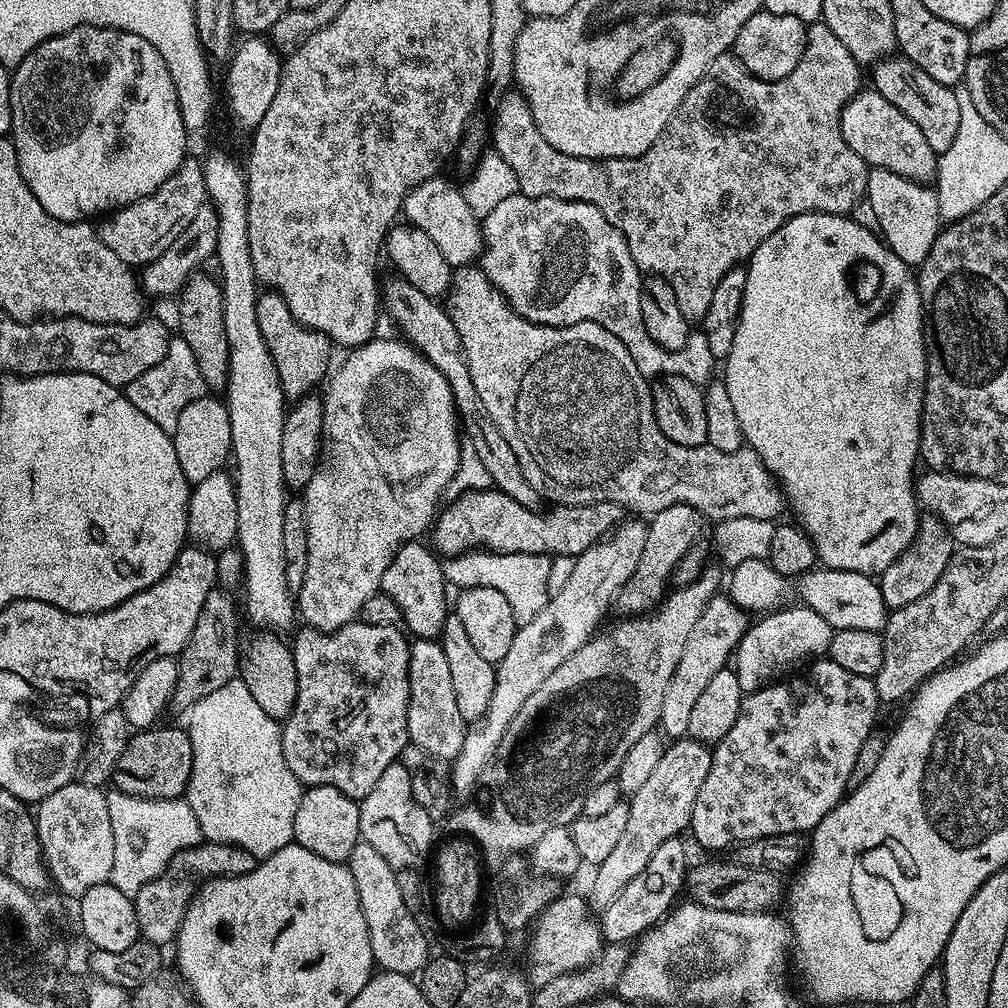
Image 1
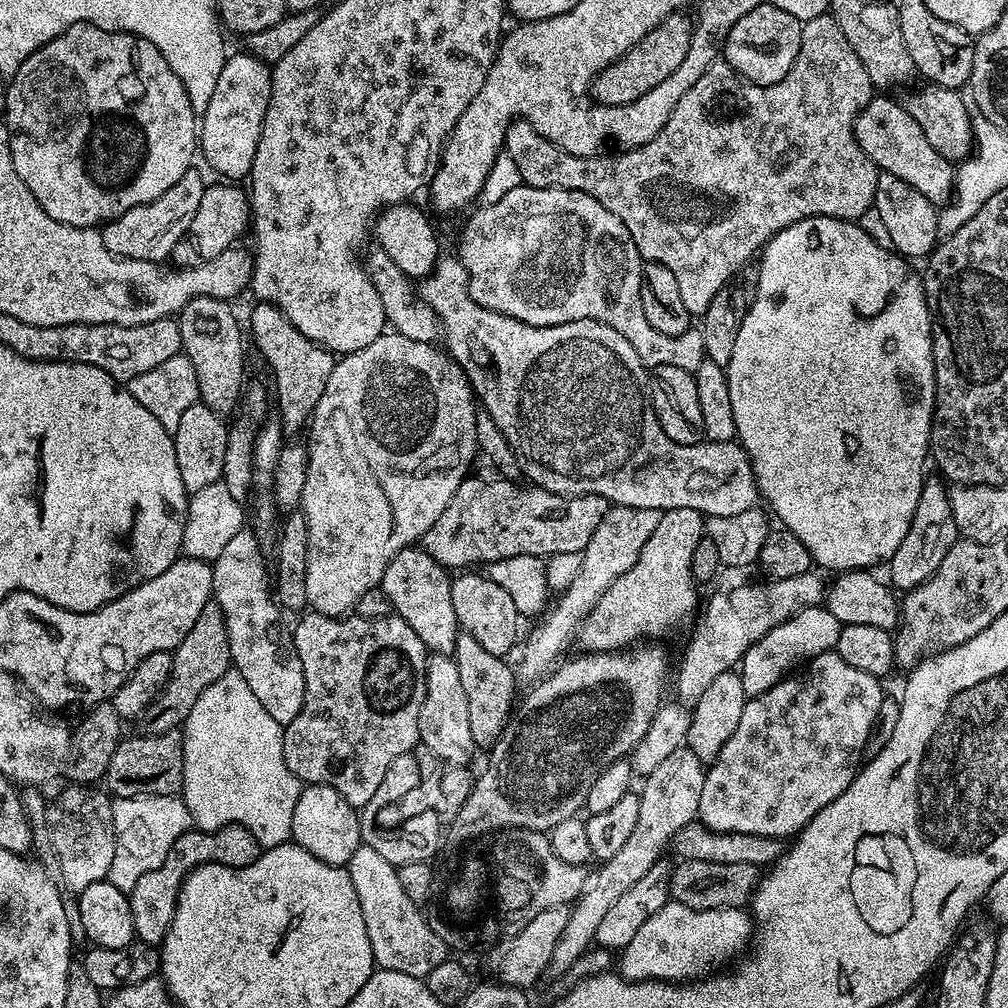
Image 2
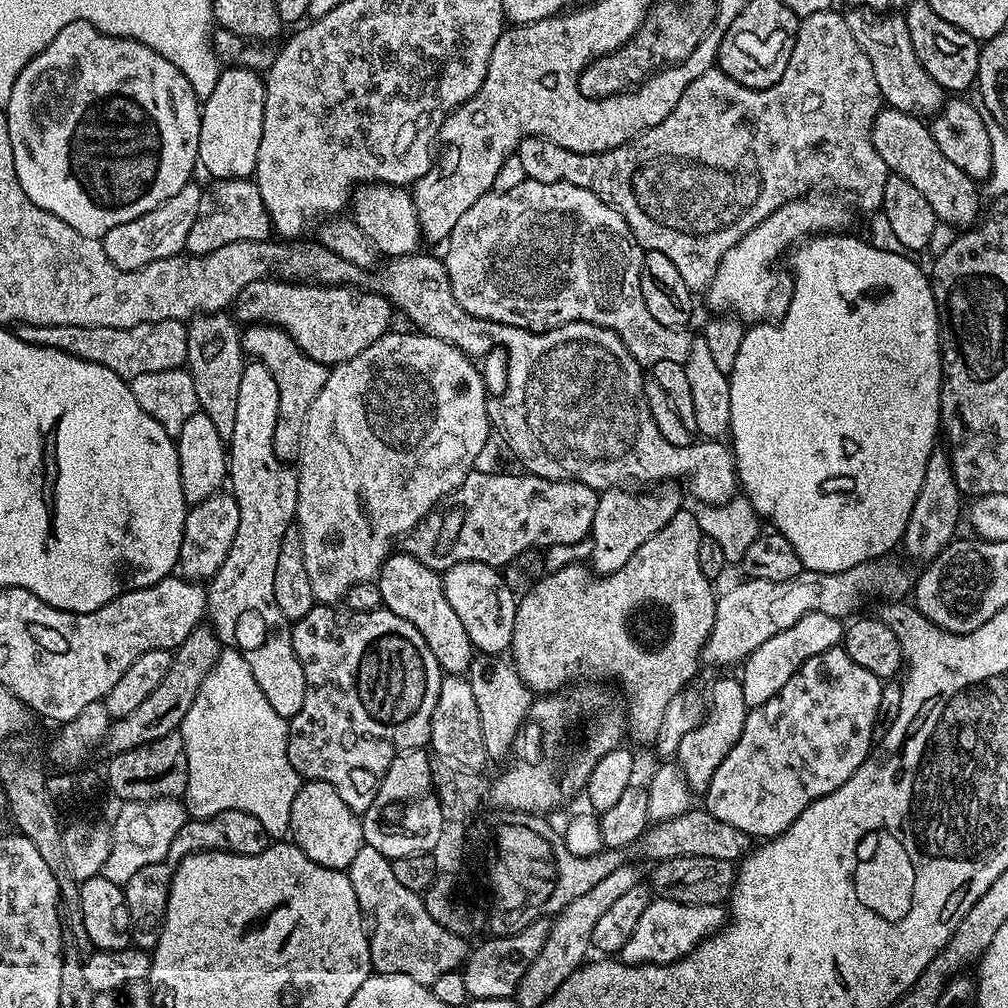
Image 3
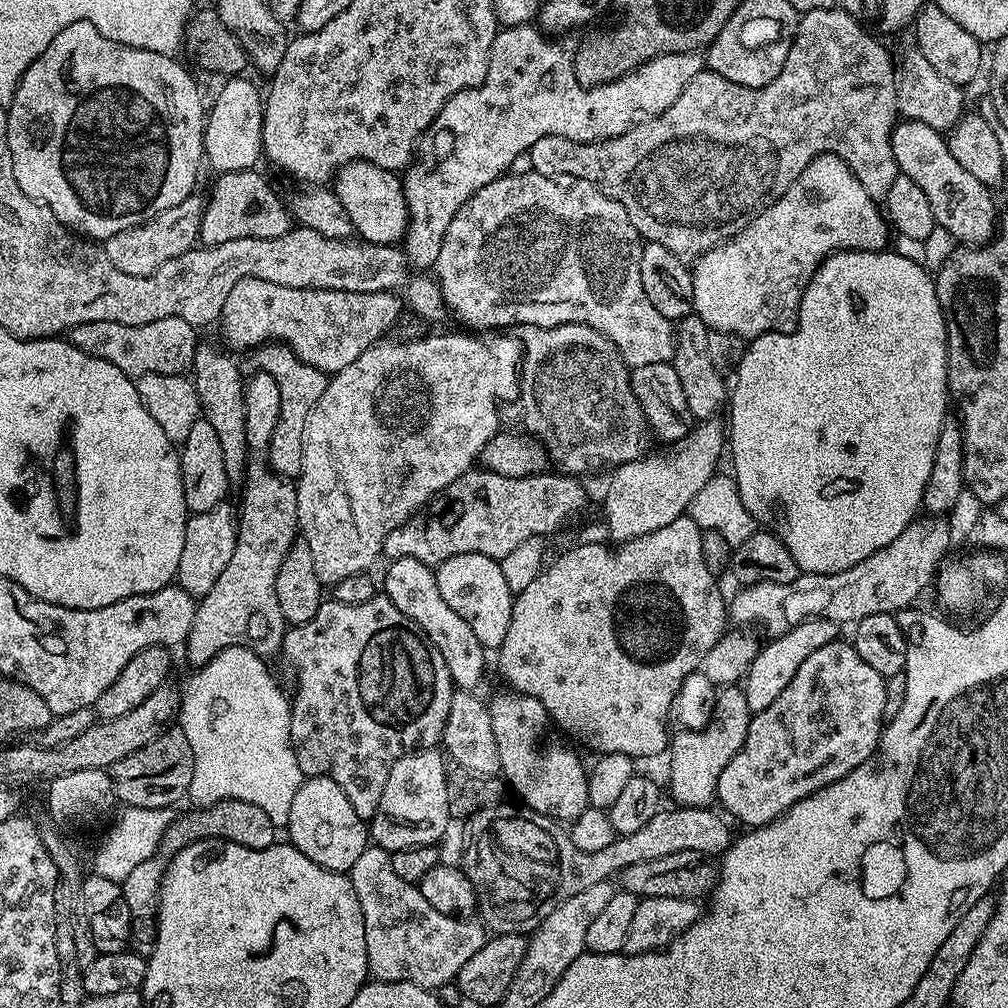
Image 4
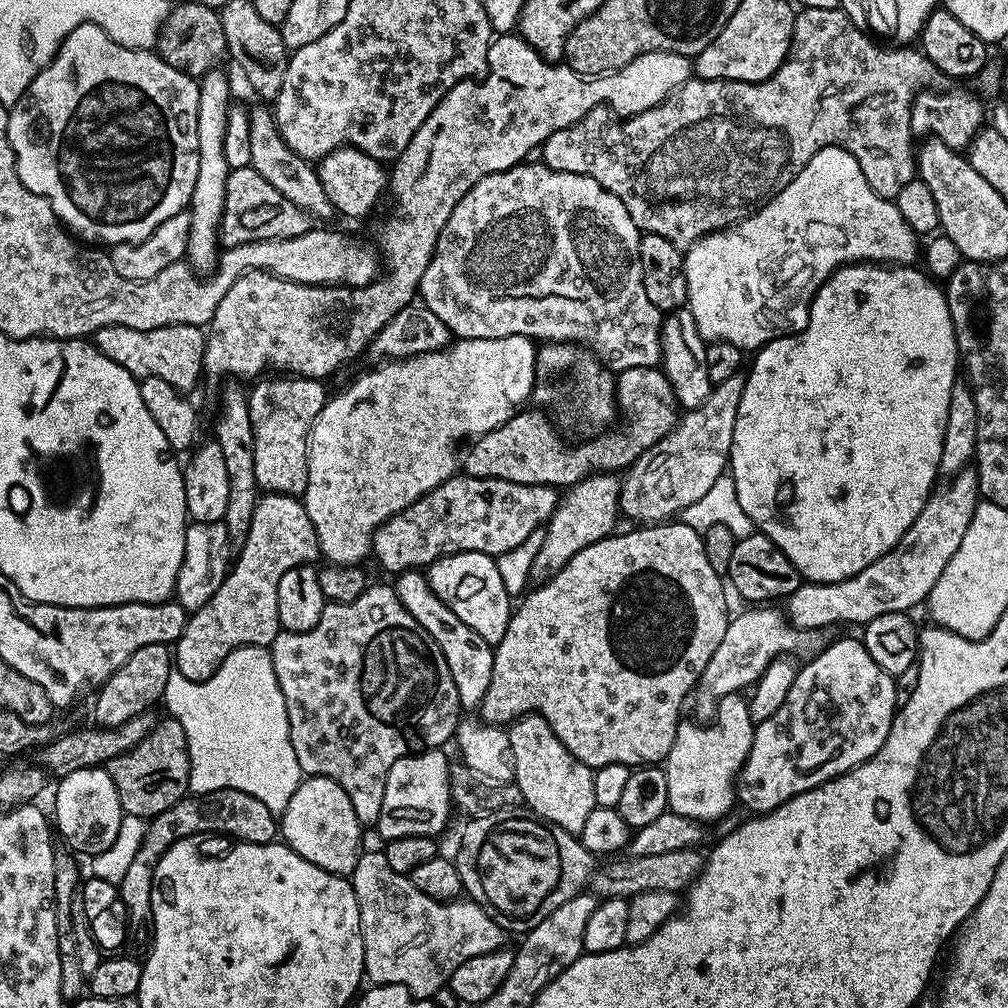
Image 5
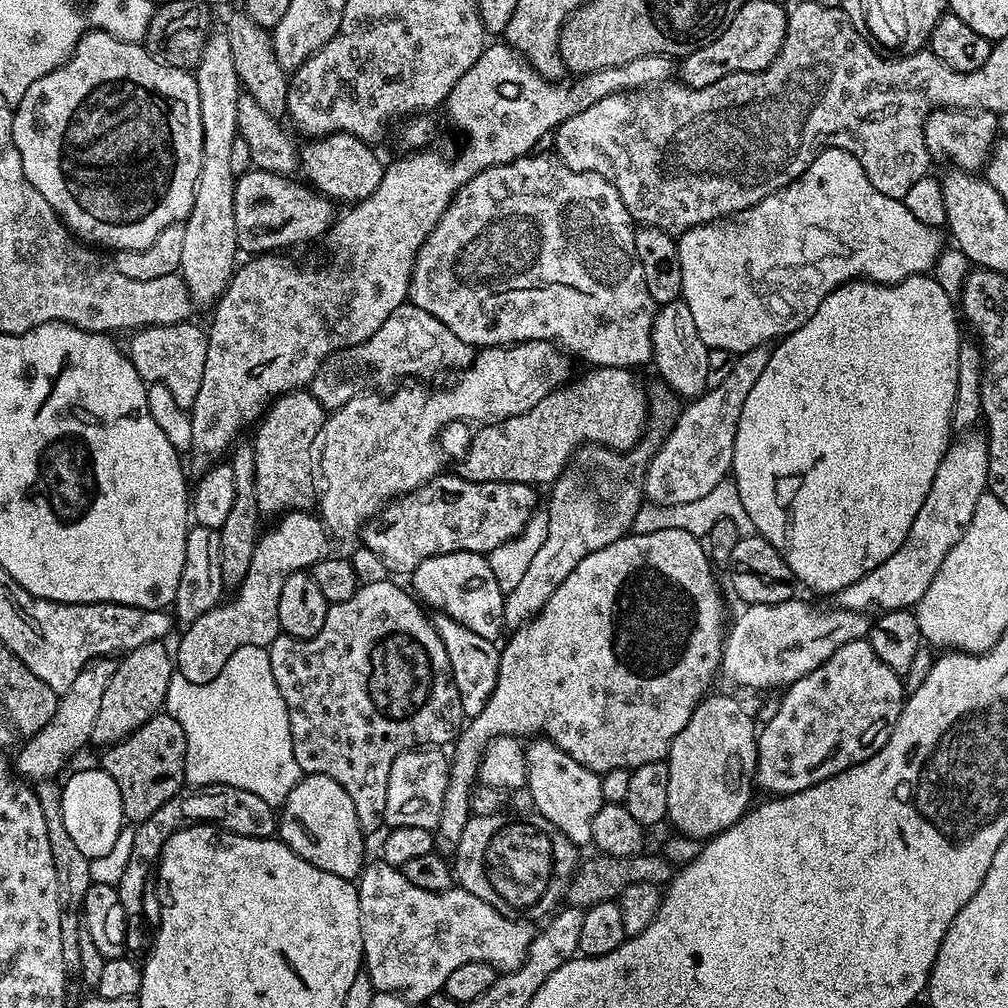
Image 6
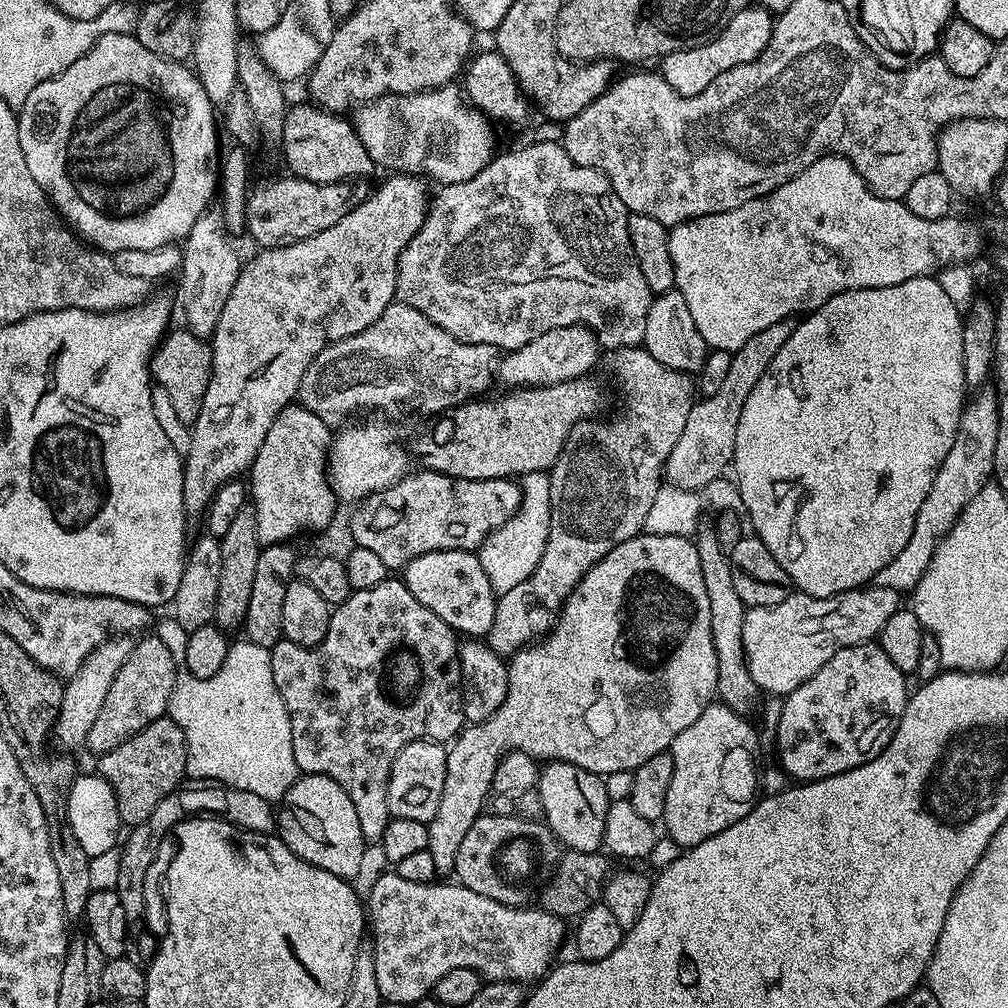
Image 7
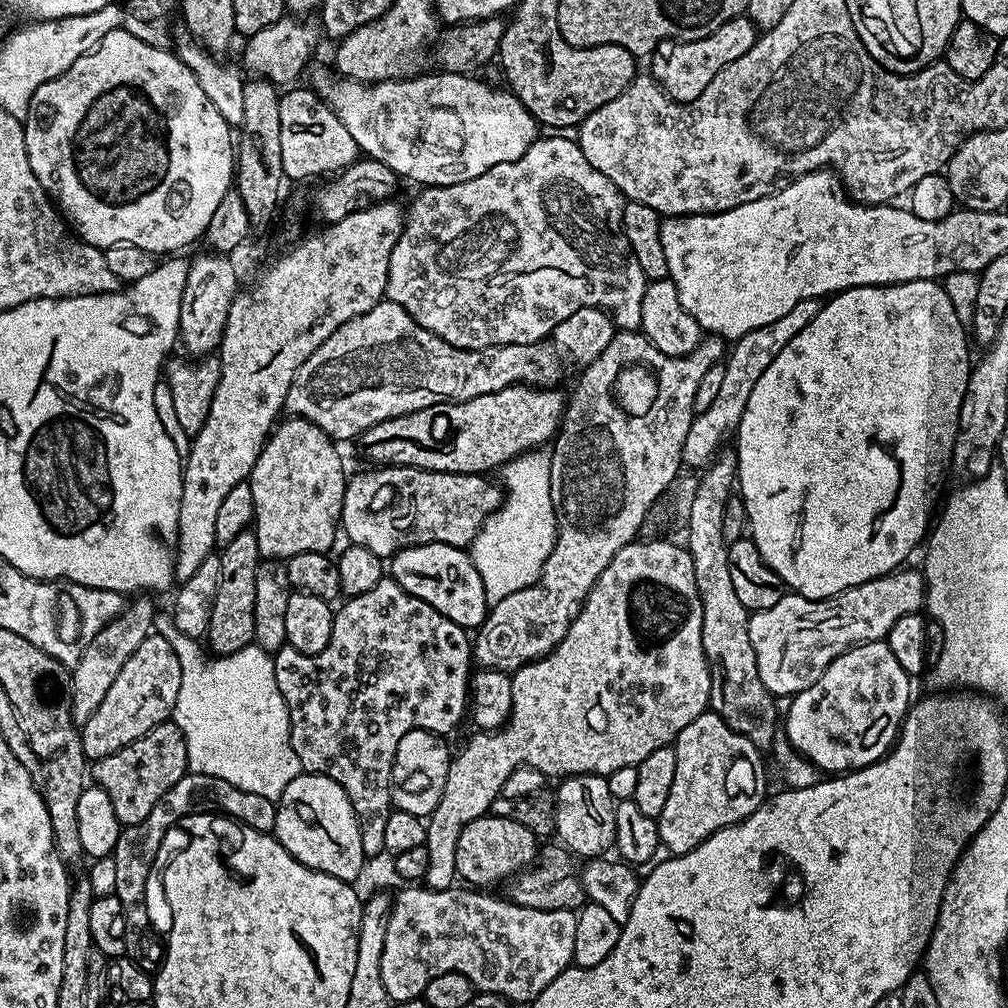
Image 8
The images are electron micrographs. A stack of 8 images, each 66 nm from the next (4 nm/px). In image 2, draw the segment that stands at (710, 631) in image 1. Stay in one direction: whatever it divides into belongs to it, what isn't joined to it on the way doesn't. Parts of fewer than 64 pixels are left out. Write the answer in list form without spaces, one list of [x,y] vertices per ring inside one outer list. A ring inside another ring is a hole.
[[[811,570],[797,577],[738,586],[712,595],[691,629],[692,637],[684,648],[680,669],[674,672],[676,692],[681,696],[679,699],[695,702],[702,698],[706,686],[710,686],[718,674],[733,671],[758,638],[806,608],[819,605],[826,596],[826,580],[815,574]]]

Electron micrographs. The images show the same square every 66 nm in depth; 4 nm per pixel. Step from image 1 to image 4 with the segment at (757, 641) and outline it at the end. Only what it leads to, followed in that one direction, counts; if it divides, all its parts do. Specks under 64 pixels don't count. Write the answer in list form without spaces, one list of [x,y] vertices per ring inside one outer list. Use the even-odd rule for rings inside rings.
[[[810,619],[792,628],[786,634],[771,637],[767,641],[769,644],[765,643],[759,649],[757,656],[748,667],[747,675],[742,680],[746,706],[750,706],[753,714],[766,710],[766,706],[773,704],[774,698],[778,698],[778,694],[782,694],[782,690],[790,686],[790,678],[798,674],[798,666],[802,666],[802,662],[806,662],[806,658],[810,658],[814,650],[837,639],[839,628],[840,626],[830,619]]]

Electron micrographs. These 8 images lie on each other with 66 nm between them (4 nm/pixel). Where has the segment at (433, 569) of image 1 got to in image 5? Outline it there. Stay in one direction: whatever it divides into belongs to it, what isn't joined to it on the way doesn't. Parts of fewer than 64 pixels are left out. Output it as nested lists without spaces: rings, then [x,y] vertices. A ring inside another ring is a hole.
[[[423,571],[399,573],[395,577],[394,587],[402,606],[406,606],[422,630],[426,630],[426,634],[438,642],[438,650],[442,650],[446,666],[450,666],[450,678],[454,678],[461,709],[479,709],[482,698],[486,698],[486,690],[490,690],[490,678],[494,674],[493,645],[488,644],[478,630],[470,630],[470,626],[466,626],[466,622],[462,622],[462,618],[458,618],[458,614],[454,614],[454,610],[450,610],[450,606],[446,606],[446,602],[442,602],[434,590],[430,590],[428,577]]]

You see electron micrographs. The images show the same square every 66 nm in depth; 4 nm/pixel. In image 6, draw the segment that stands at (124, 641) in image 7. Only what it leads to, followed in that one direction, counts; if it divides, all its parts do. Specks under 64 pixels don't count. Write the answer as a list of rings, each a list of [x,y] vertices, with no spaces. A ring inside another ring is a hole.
[[[112,658],[92,660],[70,682],[66,691],[59,693],[54,718],[42,726],[40,732],[27,737],[23,741],[24,749],[14,756],[14,772],[24,782],[48,782],[64,768],[64,763],[85,743],[91,741],[94,722],[98,719],[98,710],[102,706],[102,697],[106,695],[106,686],[110,686],[110,678],[114,678],[117,661]]]

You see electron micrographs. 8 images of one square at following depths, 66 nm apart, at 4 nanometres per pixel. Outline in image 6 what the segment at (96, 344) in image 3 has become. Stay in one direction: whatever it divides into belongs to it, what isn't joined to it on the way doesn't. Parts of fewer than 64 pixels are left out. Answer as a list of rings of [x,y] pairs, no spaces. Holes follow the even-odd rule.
[[[192,323],[154,324],[151,328],[133,331],[126,343],[128,360],[145,384],[166,386],[166,390],[174,394],[174,402],[189,410],[194,406],[194,398],[198,398],[198,389],[202,387],[202,370],[206,370],[208,345],[207,331]]]

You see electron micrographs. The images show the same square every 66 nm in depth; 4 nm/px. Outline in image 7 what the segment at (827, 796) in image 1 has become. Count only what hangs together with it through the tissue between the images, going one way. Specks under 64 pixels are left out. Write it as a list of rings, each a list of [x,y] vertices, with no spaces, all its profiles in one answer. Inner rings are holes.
[[[879,643],[855,644],[849,648],[838,650],[838,654],[834,654],[834,658],[830,658],[830,662],[826,662],[826,666],[822,666],[822,670],[818,670],[818,674],[814,674],[797,689],[794,689],[792,693],[783,697],[784,705],[781,706],[780,717],[776,720],[776,756],[780,759],[785,774],[793,776],[793,781],[796,782],[821,780],[822,778],[830,778],[834,774],[848,772],[852,768],[870,762],[878,754],[882,754],[882,750],[890,742],[890,738],[908,705],[910,687],[908,688],[908,684],[904,680],[907,680],[905,673],[900,672],[898,666],[894,666],[894,662],[890,662],[890,658],[886,658],[886,650],[882,650]]]

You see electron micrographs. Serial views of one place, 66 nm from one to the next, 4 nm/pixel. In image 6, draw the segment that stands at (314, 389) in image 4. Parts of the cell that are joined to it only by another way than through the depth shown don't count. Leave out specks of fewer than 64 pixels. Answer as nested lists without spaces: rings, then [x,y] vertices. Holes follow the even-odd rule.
[[[297,390],[278,396],[268,406],[266,415],[255,425],[256,440],[254,450],[254,474],[256,475],[256,493],[258,506],[265,517],[279,517],[286,512],[299,512],[313,507],[318,496],[318,476],[314,471],[314,449],[318,437],[324,430],[326,409],[313,398],[311,391]]]

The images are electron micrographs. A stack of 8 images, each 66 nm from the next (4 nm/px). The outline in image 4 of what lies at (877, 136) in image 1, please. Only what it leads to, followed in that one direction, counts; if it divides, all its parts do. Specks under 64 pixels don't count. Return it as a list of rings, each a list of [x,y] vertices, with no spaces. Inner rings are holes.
[[[901,119],[892,129],[892,149],[894,150],[894,162],[900,167],[900,175],[910,178],[910,182],[916,183],[926,194],[934,210],[934,218],[939,227],[945,228],[951,236],[964,246],[979,246],[987,244],[996,234],[998,227],[998,207],[993,193],[974,174],[966,174],[966,170],[950,154],[945,133],[926,126],[926,122]]]

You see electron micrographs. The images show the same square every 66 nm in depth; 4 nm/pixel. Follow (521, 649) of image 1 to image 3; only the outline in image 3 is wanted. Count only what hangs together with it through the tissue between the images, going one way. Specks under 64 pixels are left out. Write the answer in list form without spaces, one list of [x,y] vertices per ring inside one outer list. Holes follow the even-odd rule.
[[[617,486],[600,492],[598,510],[594,510],[594,526],[590,537],[592,544],[591,567],[597,573],[607,574],[614,570],[622,570],[626,562],[646,542],[646,538],[654,538],[674,514],[681,511],[680,492],[676,486],[656,486],[651,490],[629,490]]]

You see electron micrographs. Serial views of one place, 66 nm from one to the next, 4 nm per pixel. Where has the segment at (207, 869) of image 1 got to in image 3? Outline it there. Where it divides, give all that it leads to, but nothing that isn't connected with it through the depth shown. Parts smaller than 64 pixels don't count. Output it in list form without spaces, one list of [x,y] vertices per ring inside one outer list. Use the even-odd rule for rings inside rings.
[[[226,810],[215,816],[213,820],[193,820],[188,818],[185,822],[188,828],[182,826],[166,856],[152,865],[142,866],[130,882],[123,884],[126,906],[130,910],[132,919],[132,944],[145,950],[155,948],[160,937],[160,926],[164,923],[166,914],[166,902],[170,894],[172,876],[184,859],[195,852],[233,852],[249,856],[250,854],[262,854],[270,843],[266,830],[262,830],[262,822],[254,818],[254,814],[246,814],[242,810]]]

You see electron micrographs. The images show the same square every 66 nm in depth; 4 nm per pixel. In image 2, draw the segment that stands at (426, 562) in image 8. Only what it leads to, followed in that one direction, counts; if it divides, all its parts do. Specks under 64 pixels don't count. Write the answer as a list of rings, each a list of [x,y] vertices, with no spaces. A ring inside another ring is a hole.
[[[468,570],[452,580],[452,601],[457,625],[474,638],[478,638],[478,643],[485,650],[490,650],[490,654],[507,657],[508,651],[517,647],[522,617],[510,599],[510,594],[506,594],[506,590],[498,586],[498,582],[494,582],[486,574],[480,573],[479,576],[476,572],[479,571]]]

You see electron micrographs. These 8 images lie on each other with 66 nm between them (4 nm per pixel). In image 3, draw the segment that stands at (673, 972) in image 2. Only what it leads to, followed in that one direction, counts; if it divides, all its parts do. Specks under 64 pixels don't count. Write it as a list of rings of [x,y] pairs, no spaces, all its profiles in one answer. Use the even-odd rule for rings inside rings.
[[[654,898],[634,926],[634,934],[618,954],[623,964],[672,964],[690,955],[705,938],[719,932],[726,923],[726,912],[718,904],[683,904]]]

